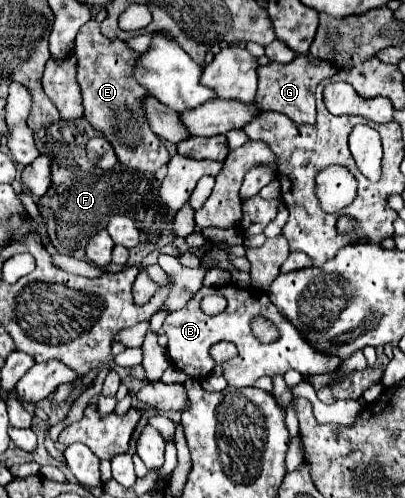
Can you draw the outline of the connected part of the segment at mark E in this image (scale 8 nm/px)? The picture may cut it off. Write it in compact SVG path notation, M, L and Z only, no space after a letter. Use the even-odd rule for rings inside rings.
M88 21L78 31L74 47L78 55L78 83L82 87L86 119L112 143L120 163L138 171L156 173L170 161L170 155L162 139L150 131L140 109L140 99L146 97L148 91L132 79L138 53L130 51L124 41L106 39L96 21Z

